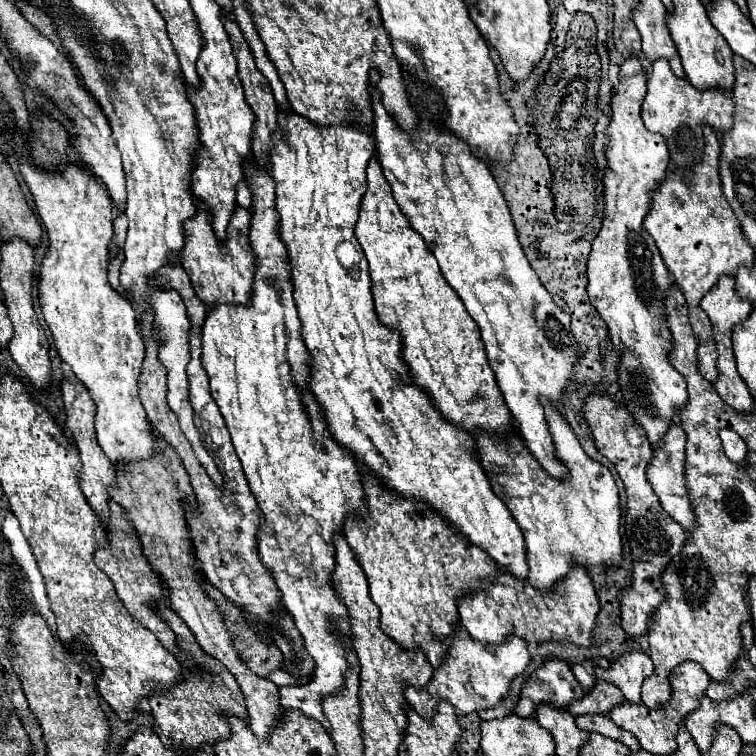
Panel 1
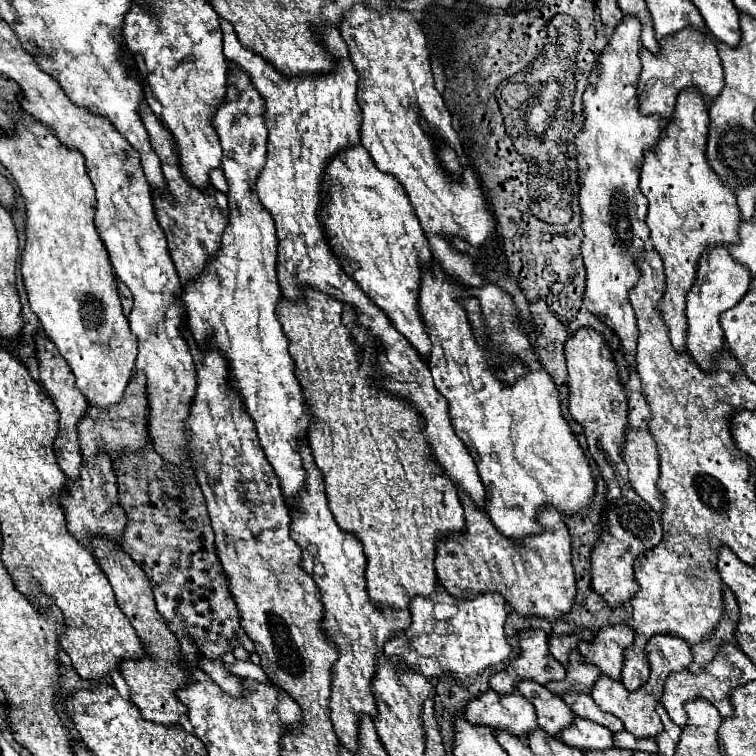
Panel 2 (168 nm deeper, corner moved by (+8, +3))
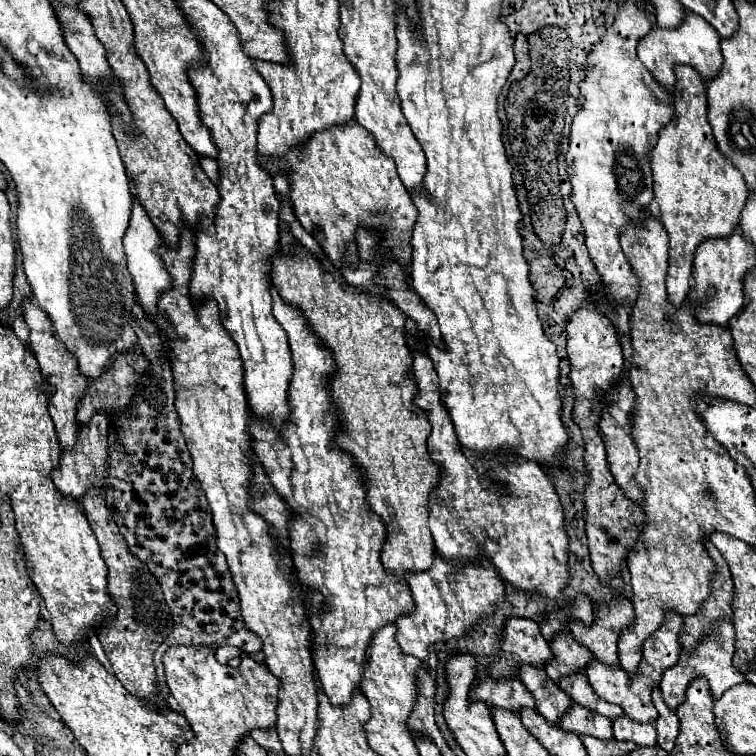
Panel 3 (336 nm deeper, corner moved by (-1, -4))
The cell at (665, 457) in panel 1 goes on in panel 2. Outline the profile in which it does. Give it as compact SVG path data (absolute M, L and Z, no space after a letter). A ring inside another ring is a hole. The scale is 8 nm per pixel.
M631 392L629 400L627 400L627 432L625 432L625 448L623 448L623 460L629 468L629 482L633 486L633 490L655 510L661 512L663 510L663 496L657 488L657 480L659 480L659 456L657 456L657 448L655 448L655 440L651 438L651 434L647 432L647 422L649 422L649 406L643 398L641 392Z

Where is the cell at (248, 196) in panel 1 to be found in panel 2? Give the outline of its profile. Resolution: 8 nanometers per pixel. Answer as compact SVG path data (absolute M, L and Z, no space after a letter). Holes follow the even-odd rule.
M215 168L215 170L209 174L209 182L211 182L217 190L221 190L221 192L225 192L225 194L229 192L229 186L227 186L227 180L225 180L221 168Z

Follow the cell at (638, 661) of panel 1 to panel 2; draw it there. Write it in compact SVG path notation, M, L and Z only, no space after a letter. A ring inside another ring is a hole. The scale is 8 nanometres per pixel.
M627 624L599 628L591 642L579 640L579 652L613 680L621 678L623 650L633 644L633 630Z

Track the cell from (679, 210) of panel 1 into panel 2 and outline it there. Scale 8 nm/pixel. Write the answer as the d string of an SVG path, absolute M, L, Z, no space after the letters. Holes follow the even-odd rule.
M687 88L677 96L675 112L659 142L645 152L641 166L641 192L649 200L647 226L651 230L653 248L665 264L665 292L657 304L661 318L669 330L669 340L675 350L687 348L687 318L685 294L695 280L697 260L707 246L731 244L739 240L739 206L735 192L719 182L719 176L709 166L705 156L707 144L707 104L697 88ZM677 164L685 164L677 172Z

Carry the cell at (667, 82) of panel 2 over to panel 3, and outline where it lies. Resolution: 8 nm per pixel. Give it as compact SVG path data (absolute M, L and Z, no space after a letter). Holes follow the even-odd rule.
M686 11L686 19L678 29L660 29L650 31L640 43L638 43L638 57L648 67L648 71L654 75L654 79L666 89L672 91L676 83L676 67L678 65L690 65L694 67L704 81L714 79L720 75L722 69L722 49L720 49L720 35L718 31L700 15Z

